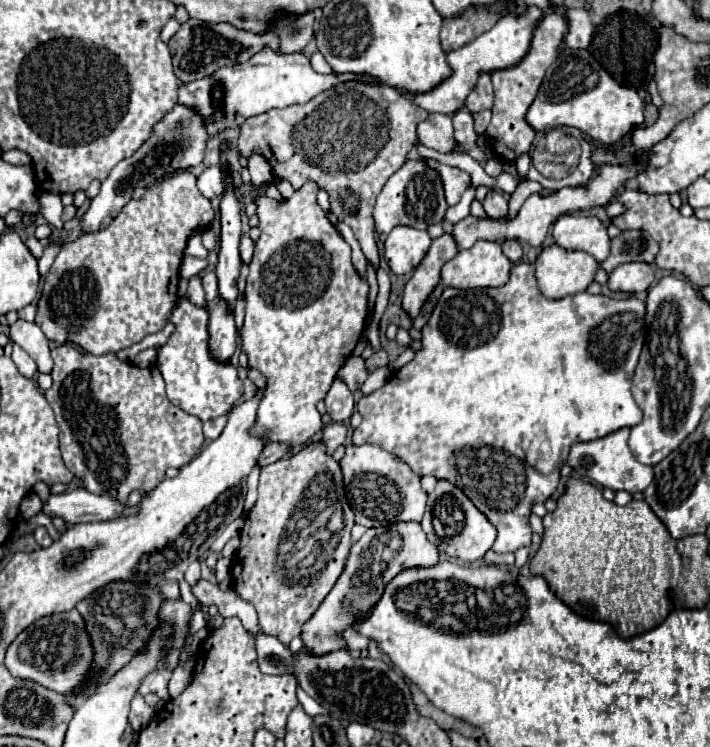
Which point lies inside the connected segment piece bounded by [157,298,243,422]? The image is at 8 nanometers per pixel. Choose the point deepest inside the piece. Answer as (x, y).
(201, 386)

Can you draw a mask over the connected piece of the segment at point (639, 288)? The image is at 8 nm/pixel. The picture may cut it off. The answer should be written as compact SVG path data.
M627 262L609 274L609 288L621 292L645 292L655 280L653 268L647 262Z

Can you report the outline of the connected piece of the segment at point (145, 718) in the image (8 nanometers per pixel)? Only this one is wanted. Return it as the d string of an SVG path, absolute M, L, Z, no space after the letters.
M135 694L135 698L131 700L131 714L129 714L131 716L131 726L135 730L143 730L151 722L153 714L155 714L155 710L139 694Z

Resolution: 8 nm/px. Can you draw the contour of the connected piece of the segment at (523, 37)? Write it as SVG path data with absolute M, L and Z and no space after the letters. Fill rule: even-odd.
M529 6L527 14L521 18L513 16L513 14L503 16L489 32L483 32L473 42L447 54L447 64L453 70L453 74L449 78L445 78L443 82L439 82L435 88L431 88L427 92L415 92L415 94L399 92L399 94L405 96L407 100L411 100L413 104L417 104L419 108L425 108L427 112L441 112L441 114L457 112L463 106L465 96L469 96L469 92L473 90L473 84L477 82L479 72L493 72L499 68L515 66L527 54L529 44L531 44L531 36L533 36L533 28L541 16L543 16L543 12L537 6Z

